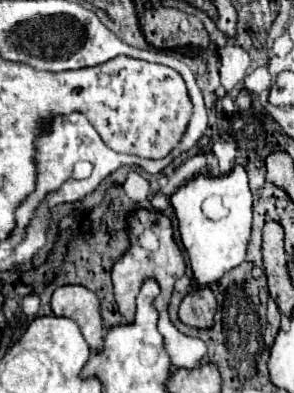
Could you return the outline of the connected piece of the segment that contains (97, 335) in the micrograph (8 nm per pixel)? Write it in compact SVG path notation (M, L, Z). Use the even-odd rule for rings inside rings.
M82 285L58 287L52 295L52 311L54 315L68 317L78 323L92 353L102 347L104 327L100 317L100 301L94 293L90 293L90 289Z

